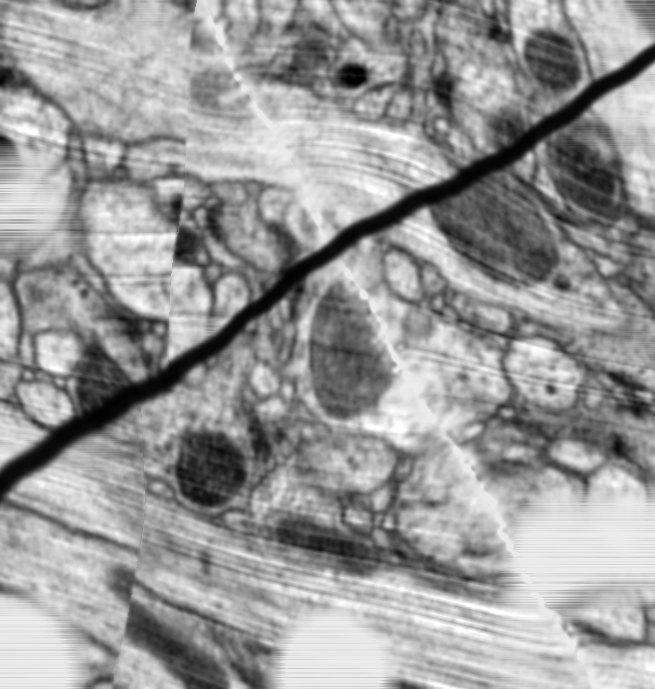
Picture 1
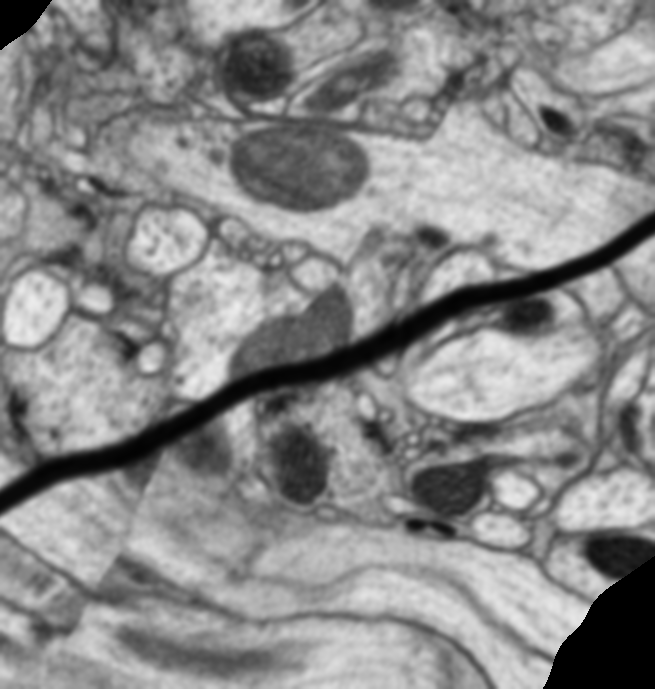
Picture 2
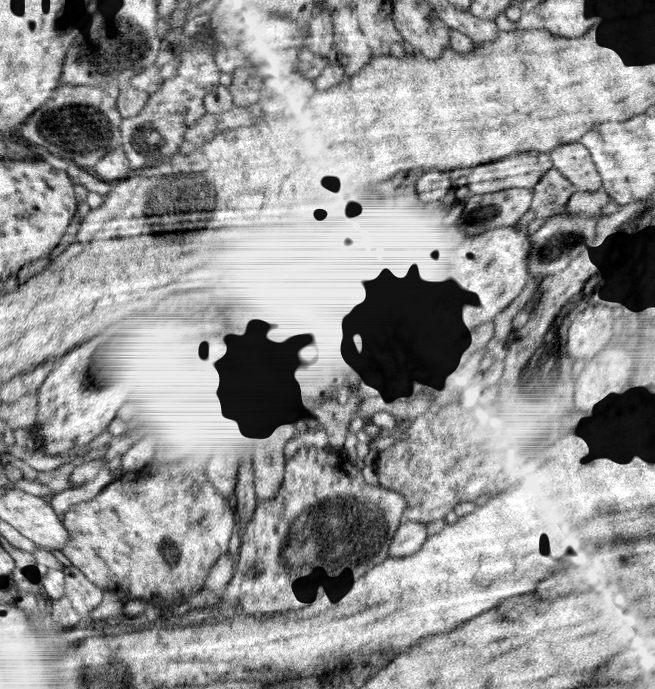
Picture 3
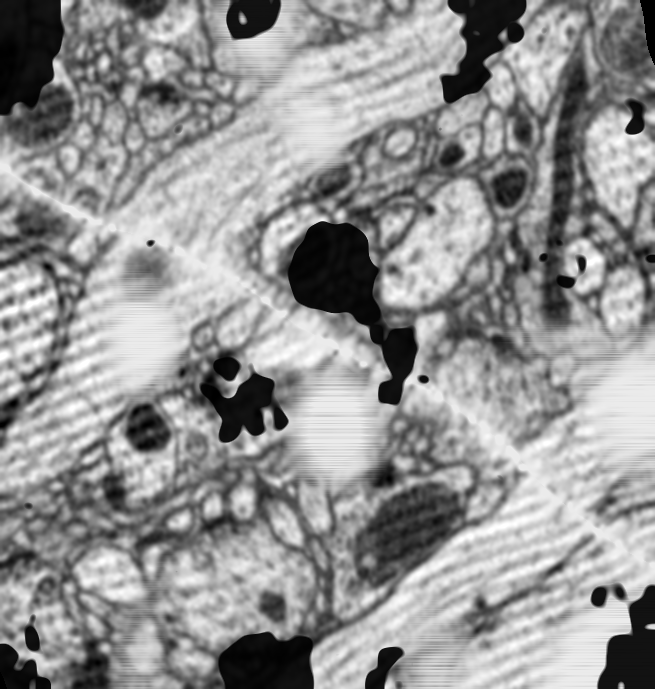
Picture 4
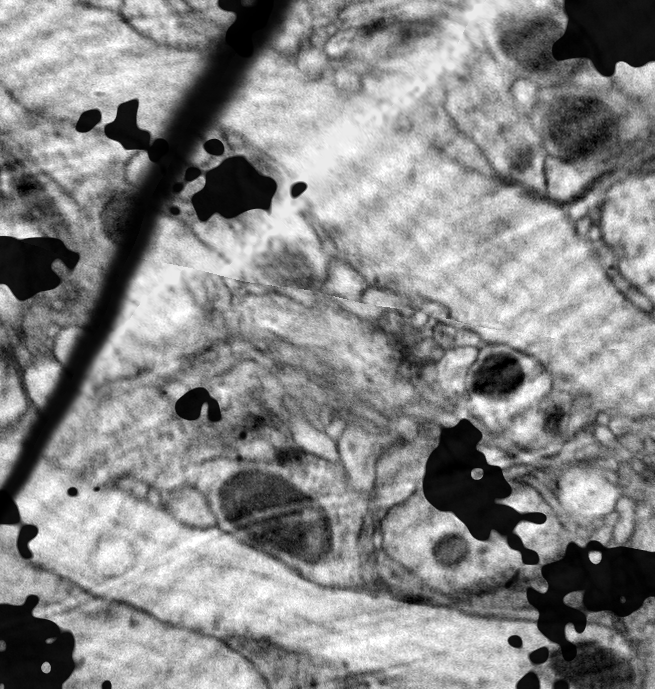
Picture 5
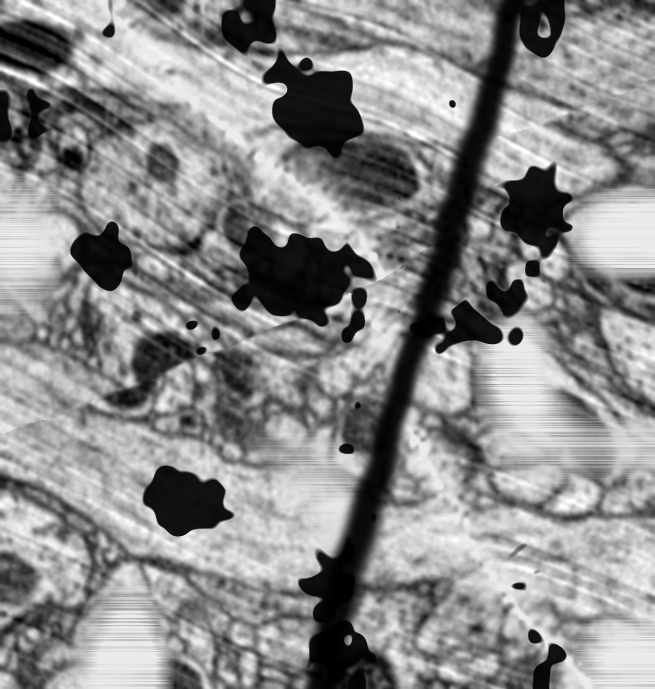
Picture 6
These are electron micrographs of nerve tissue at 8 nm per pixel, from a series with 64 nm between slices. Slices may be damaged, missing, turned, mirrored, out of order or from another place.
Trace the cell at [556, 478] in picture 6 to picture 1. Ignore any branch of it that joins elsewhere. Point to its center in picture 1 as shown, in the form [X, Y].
[164, 158]

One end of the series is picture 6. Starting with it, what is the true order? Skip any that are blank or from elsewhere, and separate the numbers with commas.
6, 5, 4, 3, 2, 1

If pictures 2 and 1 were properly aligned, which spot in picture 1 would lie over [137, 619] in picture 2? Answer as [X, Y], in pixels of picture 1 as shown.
[225, 672]

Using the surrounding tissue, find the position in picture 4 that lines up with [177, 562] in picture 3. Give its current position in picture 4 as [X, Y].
[281, 612]

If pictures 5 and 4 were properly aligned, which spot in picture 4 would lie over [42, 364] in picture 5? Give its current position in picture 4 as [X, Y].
[622, 267]

